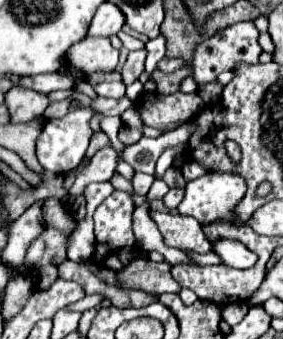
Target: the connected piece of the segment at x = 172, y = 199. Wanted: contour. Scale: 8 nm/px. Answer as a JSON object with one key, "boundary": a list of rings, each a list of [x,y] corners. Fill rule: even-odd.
{"boundary":[[[174,187],[174,189],[170,189],[170,191],[164,195],[164,205],[166,205],[168,209],[172,209],[172,211],[174,211],[174,209],[180,205],[182,197],[184,197],[184,189]]]}

